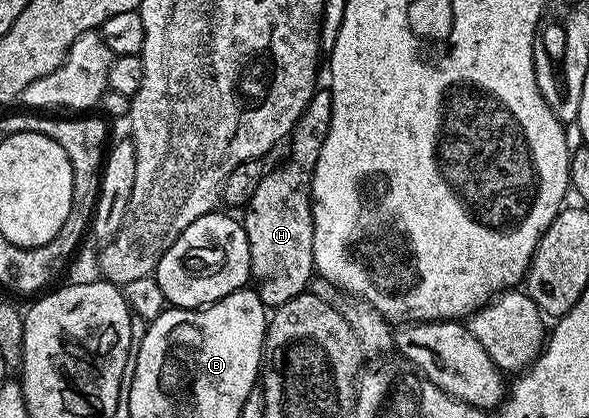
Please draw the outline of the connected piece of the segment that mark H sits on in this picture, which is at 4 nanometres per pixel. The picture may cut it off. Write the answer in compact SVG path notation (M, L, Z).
M328 88L314 93L301 119L293 127L289 162L283 163L278 170L270 169L265 173L263 180L259 180L259 188L255 188L255 196L251 196L249 205L243 210L251 282L261 297L261 303L267 308L276 308L287 304L287 300L295 300L295 296L310 289L315 278L311 175L317 163L317 153L331 128L332 103L333 93Z

